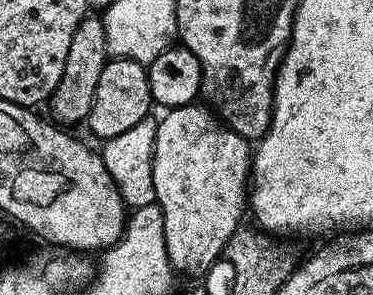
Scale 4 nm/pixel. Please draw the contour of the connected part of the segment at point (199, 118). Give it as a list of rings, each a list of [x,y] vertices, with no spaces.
[[[203,104],[180,105],[167,110],[163,115],[155,131],[154,191],[155,202],[163,213],[167,255],[177,272],[200,275],[223,256],[228,241],[241,226],[240,219],[248,203],[252,149],[247,138],[225,126]]]

